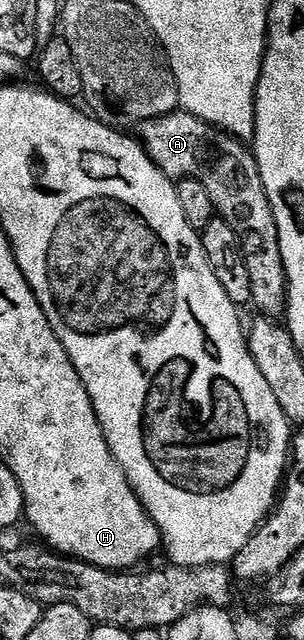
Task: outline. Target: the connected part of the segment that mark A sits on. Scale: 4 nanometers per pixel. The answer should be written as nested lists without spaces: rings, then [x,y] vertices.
[[[182,108],[174,114],[139,123],[137,138],[153,164],[157,164],[167,178],[192,178],[205,187],[205,192],[209,192],[213,199],[216,215],[226,220],[241,240],[245,268],[249,268],[254,309],[259,309],[258,313],[263,316],[282,315],[288,308],[287,273],[281,260],[277,220],[273,220],[273,208],[269,204],[254,153],[239,139]]]

